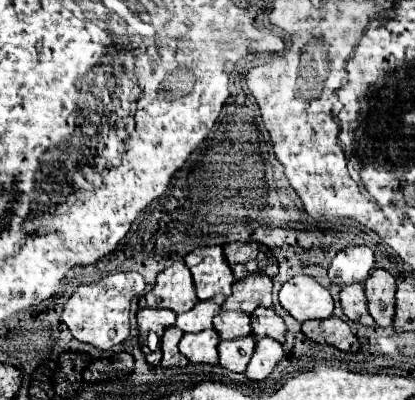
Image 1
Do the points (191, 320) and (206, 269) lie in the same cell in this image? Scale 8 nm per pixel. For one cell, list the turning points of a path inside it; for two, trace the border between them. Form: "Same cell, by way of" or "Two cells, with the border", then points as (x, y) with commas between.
Two cells, with the border (199, 300), (207, 301), (208, 299), (213, 299), (216, 295), (219, 294), (222, 294), (225, 297)

